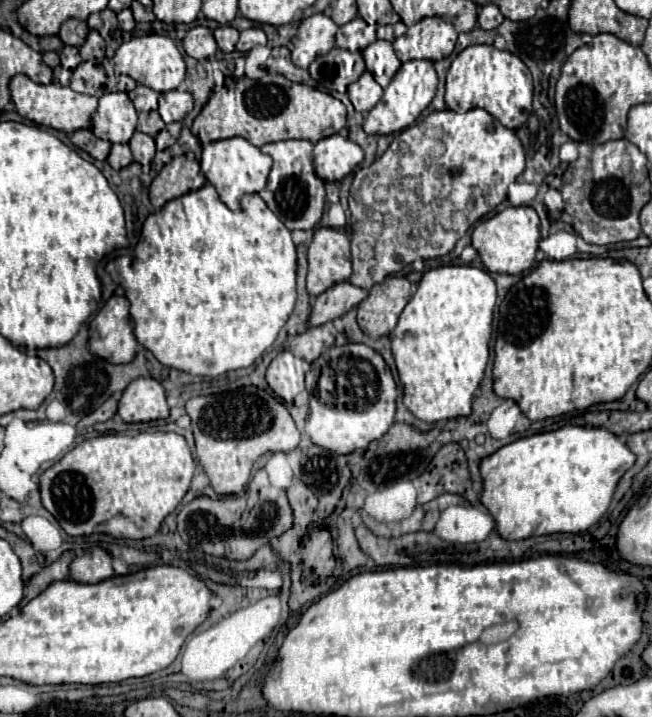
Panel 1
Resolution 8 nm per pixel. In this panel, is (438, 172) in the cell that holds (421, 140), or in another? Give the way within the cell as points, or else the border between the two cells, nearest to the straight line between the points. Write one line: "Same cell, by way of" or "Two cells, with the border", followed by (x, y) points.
Same cell, by way of (427, 157)

